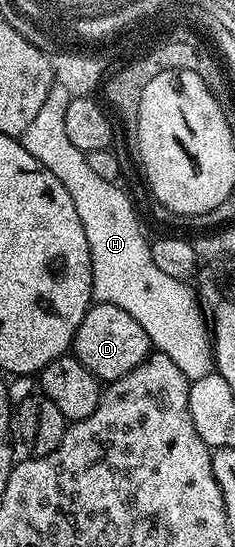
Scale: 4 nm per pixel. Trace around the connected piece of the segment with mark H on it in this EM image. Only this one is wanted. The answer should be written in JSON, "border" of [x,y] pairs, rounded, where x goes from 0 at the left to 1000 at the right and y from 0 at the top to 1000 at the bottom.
{"border":[[[226,155],[217,168],[196,176],[196,190],[179,190],[162,212],[128,219],[128,234],[94,249],[111,278],[145,285],[145,293],[179,293],[247,329],[264,329],[264,344],[298,351],[298,366],[315,366],[315,380],[332,380],[332,402],[349,402],[349,417],[366,424],[366,446],[383,446],[383,472],[391,475],[391,543],[409,552],[434,556],[485,556],[519,563],[519,570],[553,570],[587,592],[638,614],[651,634],[677,645],[723,651],[774,687],[791,687],[804,700],[826,695],[860,695],[860,687],[906,682],[911,656],[902,651],[902,620],[894,616],[894,596],[877,587],[877,576],[851,558],[838,532],[817,530],[796,514],[766,514],[736,505],[706,505],[702,499],[655,483],[643,472],[643,448],[634,437],[596,430],[596,399],[562,378],[562,362],[489,333],[434,329],[383,307],[370,282],[357,276],[315,271],[281,249],[281,197],[289,196],[294,176],[277,163]]]}

